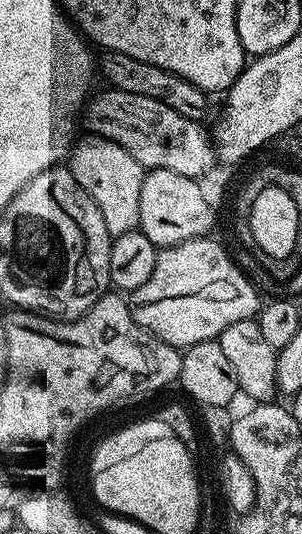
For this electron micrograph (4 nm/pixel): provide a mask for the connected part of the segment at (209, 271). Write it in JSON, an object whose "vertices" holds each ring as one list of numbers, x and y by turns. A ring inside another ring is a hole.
{"vertices":[[213,236,192,238,177,246,164,247,155,260,155,272,147,284,132,291,128,299,129,310,133,319,144,330,155,335,159,340,178,348,188,348,200,342,220,339,223,328,239,324,239,320,256,319,262,305,257,299,257,290,249,283,249,278,233,263,233,258,213,239]]}

